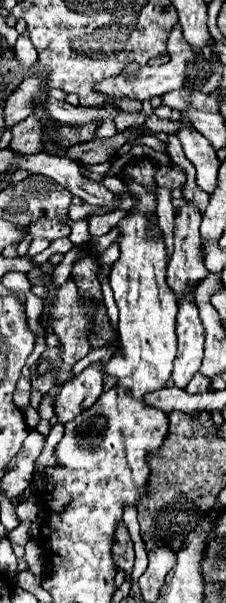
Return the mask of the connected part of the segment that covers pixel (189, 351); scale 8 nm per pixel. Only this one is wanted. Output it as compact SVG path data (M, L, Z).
M187 293L179 301L177 313L177 357L171 379L175 387L185 389L203 361L203 325L193 295Z

